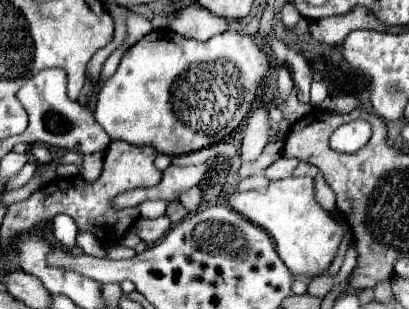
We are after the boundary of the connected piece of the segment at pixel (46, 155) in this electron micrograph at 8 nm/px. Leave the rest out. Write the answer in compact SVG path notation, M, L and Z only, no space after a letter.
M32 144L30 152L32 152L32 156L36 158L36 162L38 162L38 164L48 164L48 162L52 160L50 150L48 150L46 146L42 146L42 144Z

